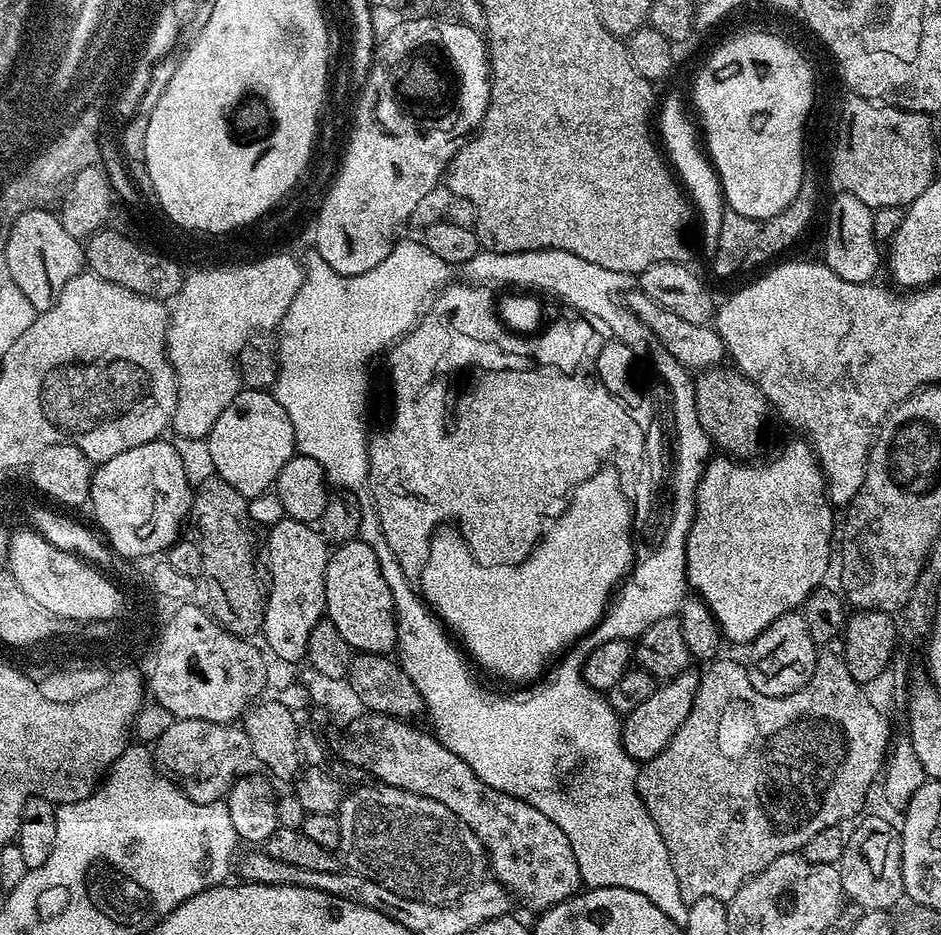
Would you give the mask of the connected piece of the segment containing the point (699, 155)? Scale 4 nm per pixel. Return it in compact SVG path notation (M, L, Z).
M668 96L661 104L659 101L658 140L666 153L667 163L674 169L679 183L686 189L695 211L696 208L700 211L700 220L704 223L705 257L711 258L715 256L718 250L718 230L722 226L722 218L726 211L726 201L724 192L720 188L720 176L713 168L711 160L708 159L707 151L702 147L702 140L698 135L697 121L694 119L685 97L683 100L680 96Z

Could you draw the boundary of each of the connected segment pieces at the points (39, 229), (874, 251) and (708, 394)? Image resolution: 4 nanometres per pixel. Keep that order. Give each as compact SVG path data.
M43 206L22 213L12 223L8 244L2 250L4 264L8 267L7 279L18 286L22 294L26 294L30 306L34 306L37 313L50 310L58 294L62 294L62 286L66 286L70 278L79 276L86 264L81 241L66 234L66 230L62 230L59 215L48 210Z
M841 191L840 196L832 200L828 208L828 229L824 232L824 256L823 263L827 264L838 278L846 278L846 282L869 283L872 276L879 268L882 268L881 245L874 238L874 209L866 206L866 202L858 202L849 192Z
M717 366L703 369L694 380L694 410L698 410L698 421L706 430L709 440L721 453L733 458L748 458L760 448L760 435L764 423L770 416L768 400L735 366Z

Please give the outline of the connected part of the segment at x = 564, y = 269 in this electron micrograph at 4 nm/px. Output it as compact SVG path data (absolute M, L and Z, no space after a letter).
M478 250L462 265L462 272L465 281L477 286L535 290L537 293L549 292L550 295L581 308L584 311L581 313L588 318L597 318L596 316L603 314L604 303L607 302L608 296L619 294L622 280L621 273L602 270L602 266L594 266L594 262L578 258L578 254L566 254L566 250L530 250L518 254L498 254Z

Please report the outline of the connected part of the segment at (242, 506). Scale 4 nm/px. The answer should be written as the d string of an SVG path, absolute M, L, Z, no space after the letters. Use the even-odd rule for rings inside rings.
M212 474L195 485L190 509L190 524L196 527L195 539L200 547L203 575L216 583L224 608L218 619L233 636L252 638L264 627L266 592L260 588L256 573L256 548L252 545L254 525L248 516L249 497L238 494L230 482Z

